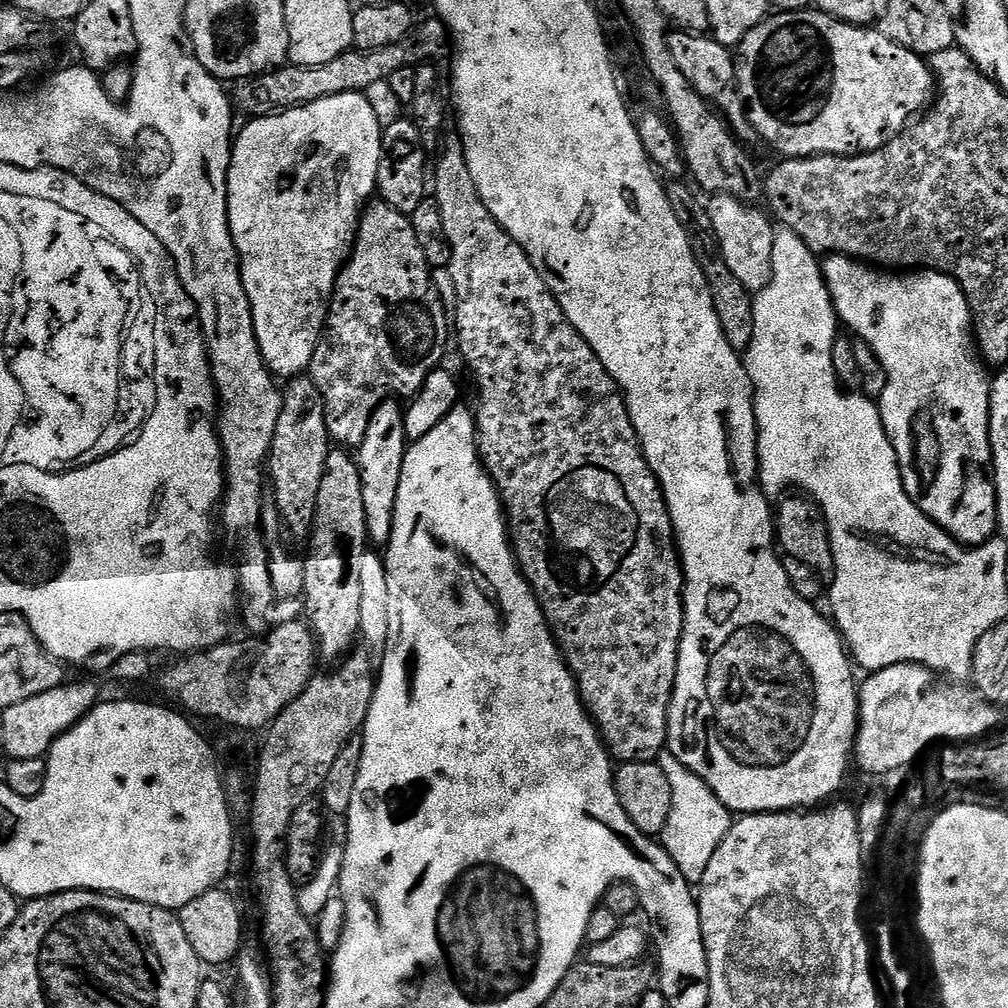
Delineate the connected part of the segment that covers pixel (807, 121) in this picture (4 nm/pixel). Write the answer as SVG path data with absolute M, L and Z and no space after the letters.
M805 10L802 12L777 11L763 20L735 49L734 59L736 62L735 87L740 87L739 99L743 100L748 114L748 120L752 123L752 131L758 137L761 136L772 148L777 148L784 158L799 158L801 156L858 156L862 152L878 150L889 140L893 140L899 132L904 131L909 124L913 123L917 114L923 113L931 105L934 93L938 85L929 61L909 48L902 47L894 42L882 30L875 32L875 27L848 24L845 20L837 20L835 16L829 16L819 10Z

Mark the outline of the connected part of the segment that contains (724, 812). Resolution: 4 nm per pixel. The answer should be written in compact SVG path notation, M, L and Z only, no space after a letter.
M665 748L657 756L656 762L669 778L671 786L670 817L667 818L667 824L660 835L661 845L670 854L688 883L699 885L703 881L710 859L731 828L732 814L697 775L675 758L672 751Z

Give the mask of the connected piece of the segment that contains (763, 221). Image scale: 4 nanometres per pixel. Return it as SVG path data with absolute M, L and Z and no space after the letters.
M716 194L709 200L712 201L706 204L706 219L711 235L716 235L718 255L726 262L726 266L730 266L730 274L734 274L734 278L738 278L738 282L742 282L742 286L746 286L746 290L753 294L770 286L774 238L777 234L777 229L772 228L773 221L767 215L764 217L756 206L735 200L732 196Z

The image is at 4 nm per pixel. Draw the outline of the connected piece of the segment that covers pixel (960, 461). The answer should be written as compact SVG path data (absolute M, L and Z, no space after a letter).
M832 254L823 261L822 271L824 280L828 283L828 292L832 295L832 304L836 307L836 314L841 325L844 324L859 339L865 340L872 348L877 359L885 368L888 375L885 392L878 399L880 417L884 423L886 434L896 451L896 457L900 463L900 473L904 479L906 494L920 505L920 509L944 531L952 535L965 546L979 546L993 539L997 531L996 523L996 487L993 477L990 475L992 463L992 447L990 446L990 434L988 433L988 415L990 414L990 394L992 393L992 380L989 369L982 359L972 322L972 308L968 305L968 299L964 297L964 291L960 289L960 283L953 276L944 272L933 272L931 270L921 271L919 274L882 274L879 267L867 262L861 262L850 256L839 256Z

